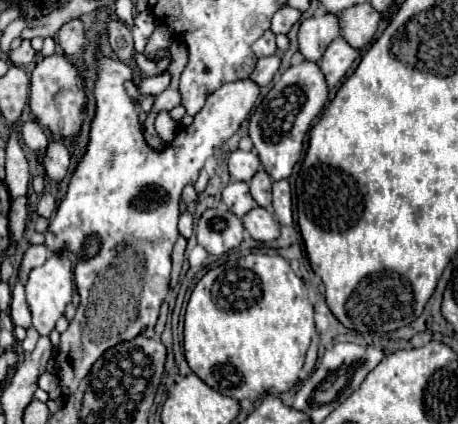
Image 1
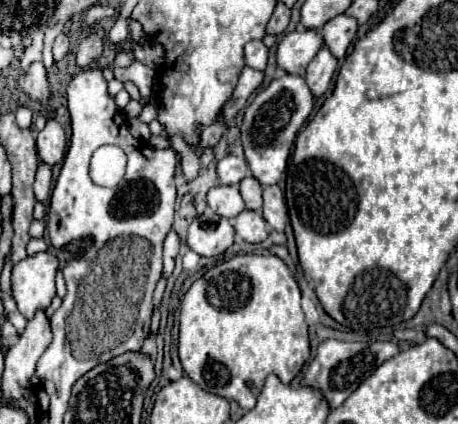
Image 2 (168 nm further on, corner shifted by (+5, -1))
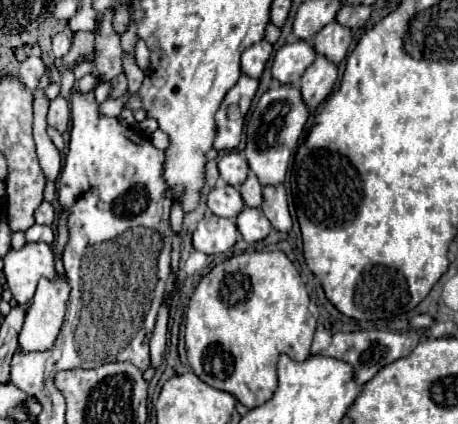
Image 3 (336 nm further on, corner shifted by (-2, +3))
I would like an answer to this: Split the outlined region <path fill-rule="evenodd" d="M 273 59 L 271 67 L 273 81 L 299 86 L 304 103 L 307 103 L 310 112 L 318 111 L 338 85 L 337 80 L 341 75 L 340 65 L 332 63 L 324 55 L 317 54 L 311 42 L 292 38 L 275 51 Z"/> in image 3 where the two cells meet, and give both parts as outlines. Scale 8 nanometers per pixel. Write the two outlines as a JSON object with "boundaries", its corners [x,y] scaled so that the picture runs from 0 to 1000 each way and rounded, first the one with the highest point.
{"boundaries":[[[[633,92],[600,120],[592,158],[596,191],[609,198],[653,203],[655,184],[668,163],[686,149],[692,125],[679,99],[659,92]]],[[[692,127],[686,149],[655,184],[653,198],[664,243],[670,243],[677,264],[694,262],[718,224],[727,222],[742,177],[742,153],[725,149],[707,130]]]]}

